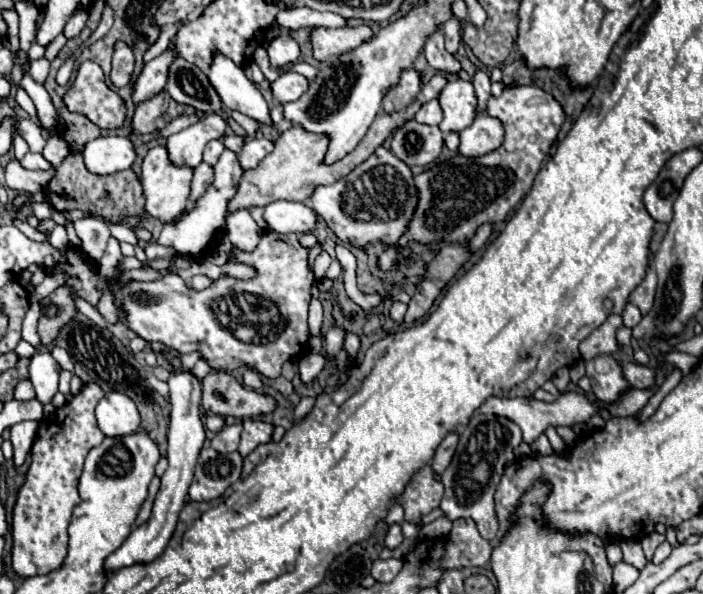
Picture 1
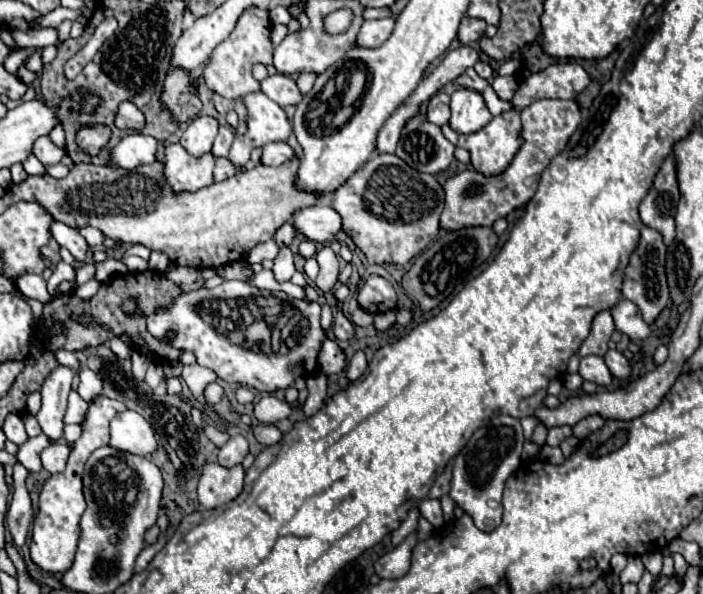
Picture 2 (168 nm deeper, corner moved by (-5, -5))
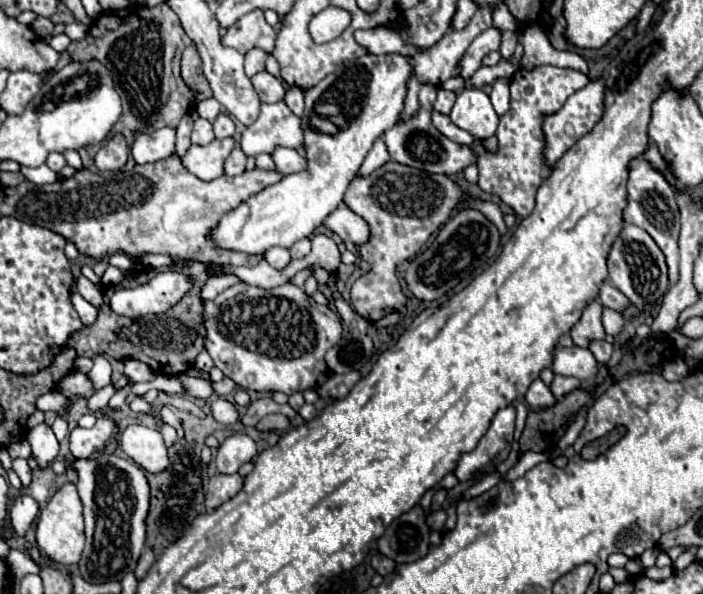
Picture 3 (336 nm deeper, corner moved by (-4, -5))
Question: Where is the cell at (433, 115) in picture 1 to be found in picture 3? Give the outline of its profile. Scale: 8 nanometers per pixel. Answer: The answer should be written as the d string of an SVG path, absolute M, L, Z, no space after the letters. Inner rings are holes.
M440 87L438 89L438 97L434 101L434 109L440 111L440 113L444 113L444 115L448 115L450 109L452 109L452 105L454 105L454 101L456 101L456 93L454 91L446 91L446 89Z

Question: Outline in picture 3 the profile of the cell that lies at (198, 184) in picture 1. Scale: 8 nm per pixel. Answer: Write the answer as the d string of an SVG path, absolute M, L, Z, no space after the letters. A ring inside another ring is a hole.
M236 145L234 151L230 153L230 157L226 159L224 171L226 171L226 175L240 175L240 173L244 173L244 169L246 169L246 155L244 155L244 151Z

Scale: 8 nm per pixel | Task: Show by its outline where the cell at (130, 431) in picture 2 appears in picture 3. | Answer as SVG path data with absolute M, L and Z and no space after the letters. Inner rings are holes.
M128 425L120 435L122 451L148 473L162 473L170 459L160 431L144 425Z

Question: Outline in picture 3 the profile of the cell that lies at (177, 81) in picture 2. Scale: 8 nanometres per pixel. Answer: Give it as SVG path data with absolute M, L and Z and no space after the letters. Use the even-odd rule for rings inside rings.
M188 45L182 53L182 77L186 85L194 89L196 101L212 97L212 89L208 89L208 81L200 69L200 53L196 45Z

